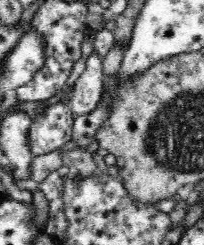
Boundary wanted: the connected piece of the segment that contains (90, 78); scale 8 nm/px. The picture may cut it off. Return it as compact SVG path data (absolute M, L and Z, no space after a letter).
M92 53L67 102L75 117L90 112L97 105L104 89L104 76L102 59Z

